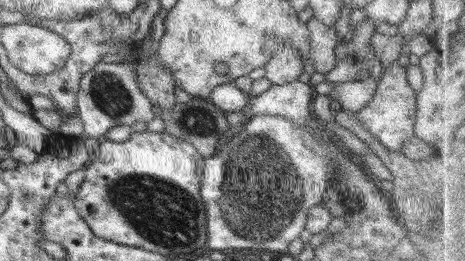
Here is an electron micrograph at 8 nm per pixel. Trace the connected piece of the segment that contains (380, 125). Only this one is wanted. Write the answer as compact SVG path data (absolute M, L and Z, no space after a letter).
M393 62L389 68L383 70L377 81L376 92L371 102L357 112L357 122L365 126L367 132L377 136L387 150L400 151L403 143L415 134L417 91L411 87L407 80L406 68L398 62Z

